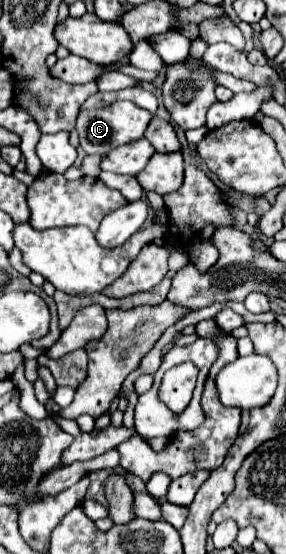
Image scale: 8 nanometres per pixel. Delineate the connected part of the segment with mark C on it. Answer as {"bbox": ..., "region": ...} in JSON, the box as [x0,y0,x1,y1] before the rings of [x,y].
{"bbox":[75,101,153,155],"region":[[[115,101],[111,105],[101,107],[101,109],[81,109],[77,115],[75,129],[79,133],[79,141],[81,141],[81,147],[85,149],[85,153],[105,155],[107,151],[111,151],[117,145],[141,139],[151,117],[153,115],[149,111],[139,109],[131,101]]]}

